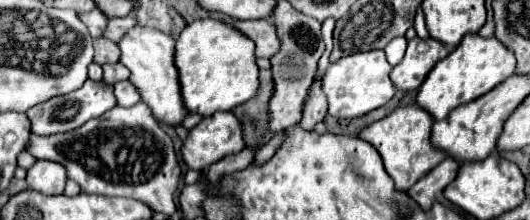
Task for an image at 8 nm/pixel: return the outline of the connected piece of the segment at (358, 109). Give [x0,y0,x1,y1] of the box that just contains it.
[323,51,395,119]

